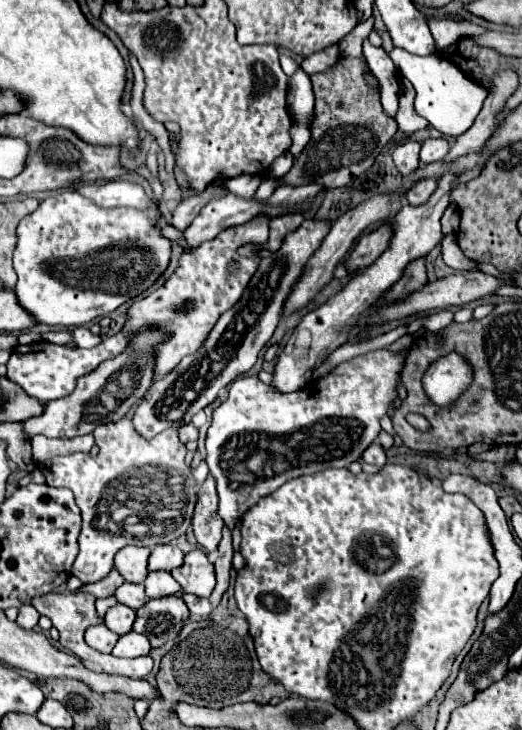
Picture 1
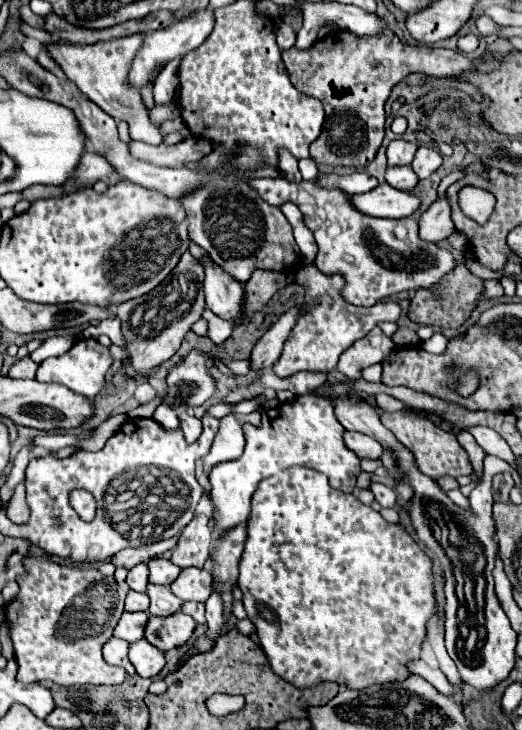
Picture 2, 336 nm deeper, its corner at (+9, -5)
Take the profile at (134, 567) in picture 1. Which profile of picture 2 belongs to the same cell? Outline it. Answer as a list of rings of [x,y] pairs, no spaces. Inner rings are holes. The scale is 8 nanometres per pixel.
[[[136,564],[130,572],[128,572],[128,578],[126,578],[128,586],[136,592],[146,592],[146,586],[148,586],[148,566],[146,564]]]

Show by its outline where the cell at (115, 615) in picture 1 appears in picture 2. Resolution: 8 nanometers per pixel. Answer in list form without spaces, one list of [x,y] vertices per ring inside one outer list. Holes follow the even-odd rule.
[[[124,612],[124,616],[120,618],[114,636],[122,638],[126,642],[138,642],[144,638],[144,624],[148,624],[148,614],[146,612],[138,612],[138,614],[130,614]]]

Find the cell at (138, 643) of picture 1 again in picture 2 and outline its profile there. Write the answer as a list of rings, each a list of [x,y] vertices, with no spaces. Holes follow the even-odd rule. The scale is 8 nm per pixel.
[[[140,640],[130,646],[130,662],[134,664],[138,676],[142,678],[154,678],[164,668],[164,652],[156,646],[148,644],[146,640]]]

